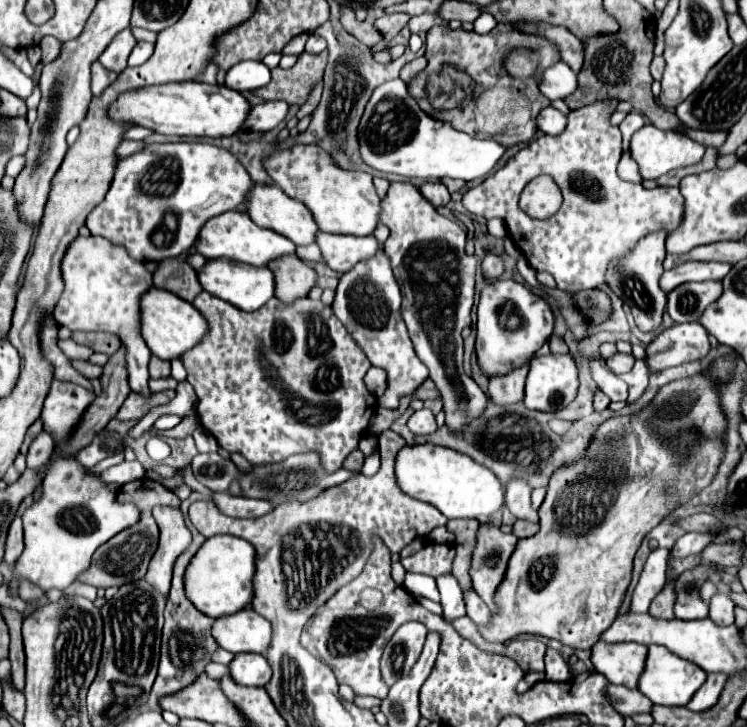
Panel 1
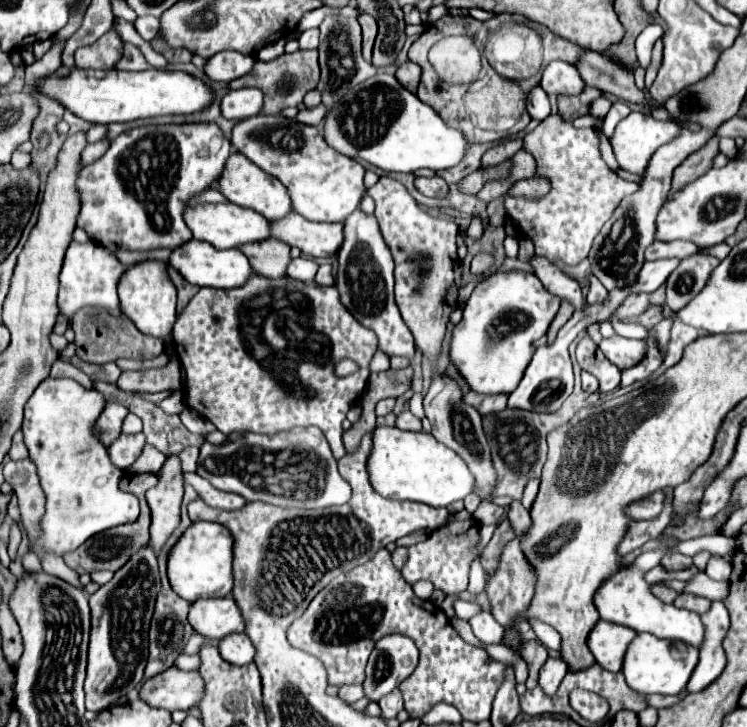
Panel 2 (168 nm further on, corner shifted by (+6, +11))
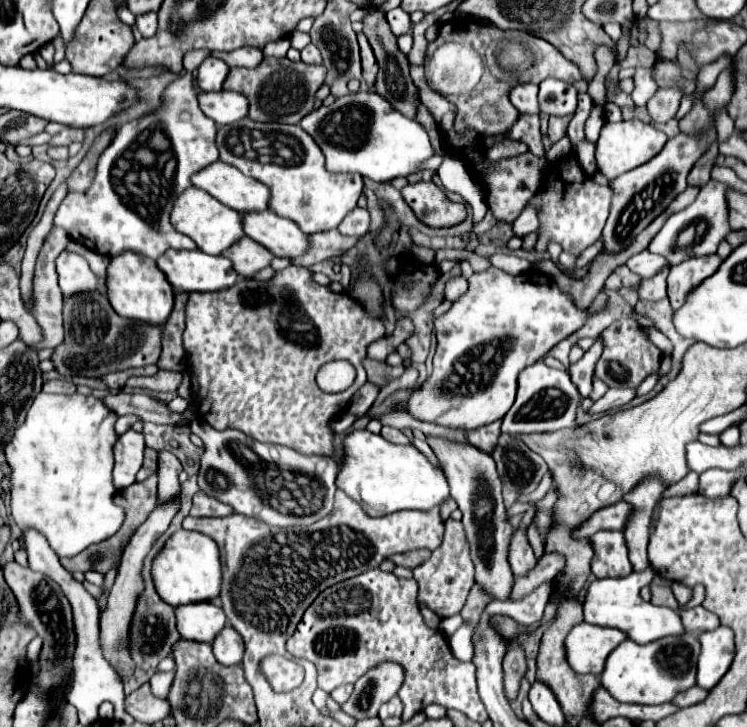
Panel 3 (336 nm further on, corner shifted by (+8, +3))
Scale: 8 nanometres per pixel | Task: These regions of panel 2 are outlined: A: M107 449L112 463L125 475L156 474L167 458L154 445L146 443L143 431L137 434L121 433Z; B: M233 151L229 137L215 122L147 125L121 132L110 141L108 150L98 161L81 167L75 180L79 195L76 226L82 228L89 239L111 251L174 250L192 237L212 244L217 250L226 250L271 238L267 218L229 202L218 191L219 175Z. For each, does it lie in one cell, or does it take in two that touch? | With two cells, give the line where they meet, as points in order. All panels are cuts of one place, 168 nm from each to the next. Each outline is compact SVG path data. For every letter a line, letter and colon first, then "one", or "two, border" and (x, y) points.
A: two, border (145, 442), (141, 452), (128, 469), (129, 473)
B: two, border (216, 185), (208, 185), (185, 202), (182, 209), (183, 221), (193, 236)

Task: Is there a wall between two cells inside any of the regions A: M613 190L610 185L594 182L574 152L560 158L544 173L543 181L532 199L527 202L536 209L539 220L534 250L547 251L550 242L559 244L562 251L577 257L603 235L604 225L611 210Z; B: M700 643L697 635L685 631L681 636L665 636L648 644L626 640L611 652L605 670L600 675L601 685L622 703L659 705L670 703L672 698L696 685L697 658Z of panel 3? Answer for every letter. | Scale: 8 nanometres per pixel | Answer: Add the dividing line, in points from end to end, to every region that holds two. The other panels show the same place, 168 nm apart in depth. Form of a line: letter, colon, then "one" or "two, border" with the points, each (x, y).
A: one
B: one

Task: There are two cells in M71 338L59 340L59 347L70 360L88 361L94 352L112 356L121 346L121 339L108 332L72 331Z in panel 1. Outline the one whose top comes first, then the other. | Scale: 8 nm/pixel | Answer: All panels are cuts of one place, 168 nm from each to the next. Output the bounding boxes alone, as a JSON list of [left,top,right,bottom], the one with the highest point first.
[[71,331,121,356],[59,338,95,361]]

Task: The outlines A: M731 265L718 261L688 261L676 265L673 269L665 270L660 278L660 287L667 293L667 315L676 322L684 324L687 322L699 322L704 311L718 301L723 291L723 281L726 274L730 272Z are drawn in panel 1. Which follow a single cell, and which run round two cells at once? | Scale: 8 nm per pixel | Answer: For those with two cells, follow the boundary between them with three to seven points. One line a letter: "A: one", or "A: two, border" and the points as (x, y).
A: two, border (720, 281), (682, 282), (672, 288), (667, 294)

